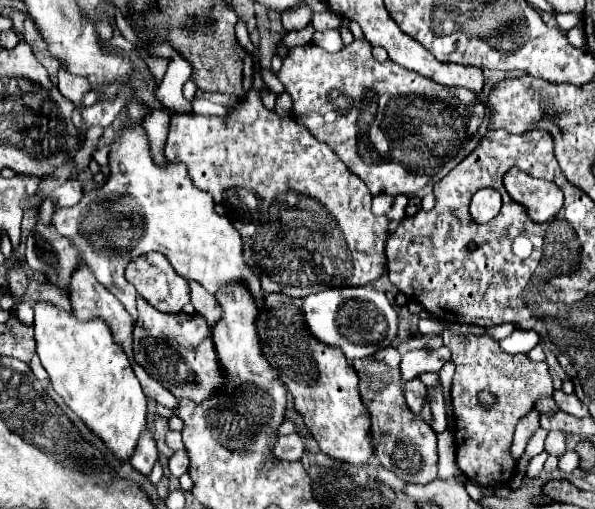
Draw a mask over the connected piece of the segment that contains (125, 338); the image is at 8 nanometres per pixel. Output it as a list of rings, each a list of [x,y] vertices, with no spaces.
[[[80,267],[68,287],[68,299],[72,303],[72,311],[80,315],[80,319],[90,319],[92,315],[102,315],[108,319],[116,341],[124,347],[128,357],[132,359],[132,327],[134,321],[124,309],[124,305],[96,281],[94,273],[88,267]]]

